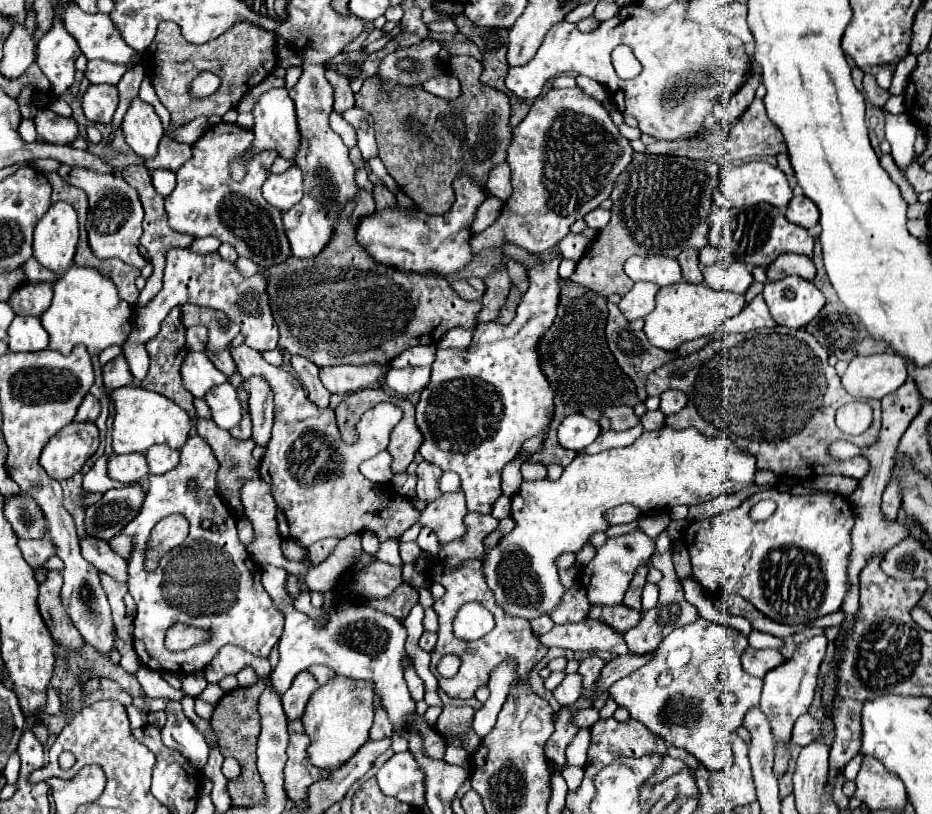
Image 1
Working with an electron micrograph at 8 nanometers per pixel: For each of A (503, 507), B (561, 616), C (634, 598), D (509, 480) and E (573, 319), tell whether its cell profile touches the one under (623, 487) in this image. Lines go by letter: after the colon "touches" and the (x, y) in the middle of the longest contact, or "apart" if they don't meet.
A: touches (511, 507)
B: touches (558, 603)
C: apart
D: touches (518, 489)
E: touches (570, 461)

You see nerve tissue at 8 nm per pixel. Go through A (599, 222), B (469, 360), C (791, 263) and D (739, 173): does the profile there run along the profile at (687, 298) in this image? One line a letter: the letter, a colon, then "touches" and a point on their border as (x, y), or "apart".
A: apart
B: apart
C: apart
D: apart

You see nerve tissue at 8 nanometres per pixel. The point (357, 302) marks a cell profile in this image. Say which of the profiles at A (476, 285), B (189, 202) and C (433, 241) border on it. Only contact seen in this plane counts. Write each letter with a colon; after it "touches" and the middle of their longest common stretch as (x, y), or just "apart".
A: touches (461, 296)
B: touches (276, 264)
C: touches (383, 262)

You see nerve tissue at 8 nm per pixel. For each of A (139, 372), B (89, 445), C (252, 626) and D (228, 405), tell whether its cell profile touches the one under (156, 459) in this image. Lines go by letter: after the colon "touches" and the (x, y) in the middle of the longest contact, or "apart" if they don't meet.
A: apart
B: apart
C: touches (171, 468)
D: apart

